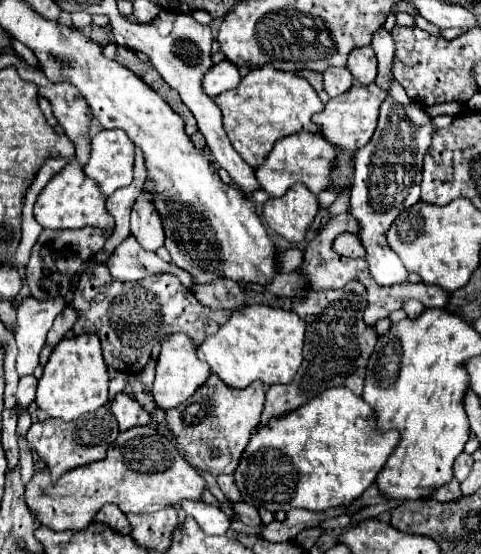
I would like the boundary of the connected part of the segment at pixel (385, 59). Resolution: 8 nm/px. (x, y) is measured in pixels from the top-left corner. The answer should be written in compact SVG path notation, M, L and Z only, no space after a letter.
M379 29L373 35L373 43L371 43L373 51L377 53L377 61L379 61L379 77L377 77L377 85L381 89L387 89L387 75L391 71L391 61L393 61L393 53L395 53L395 45L391 39L391 33L385 29Z

